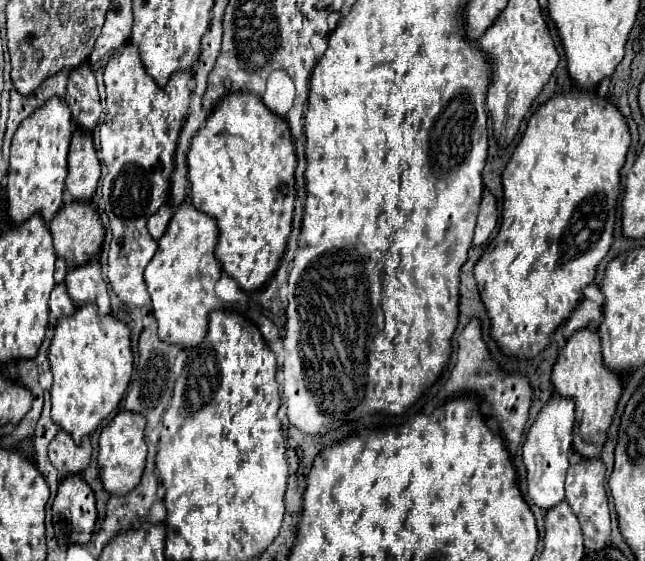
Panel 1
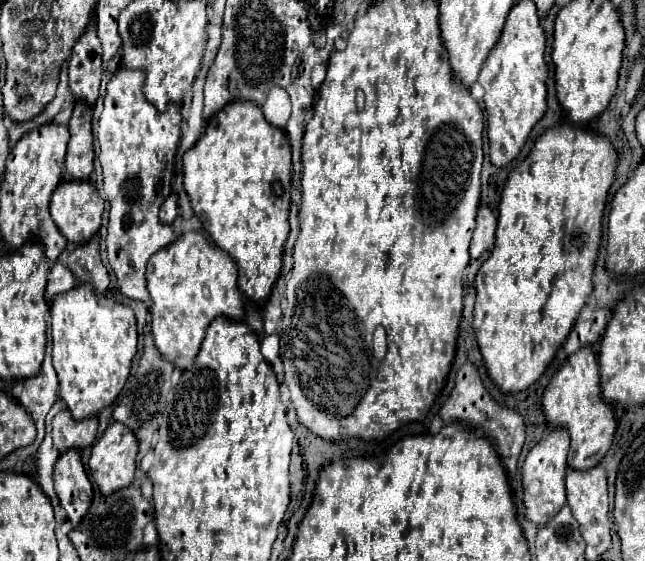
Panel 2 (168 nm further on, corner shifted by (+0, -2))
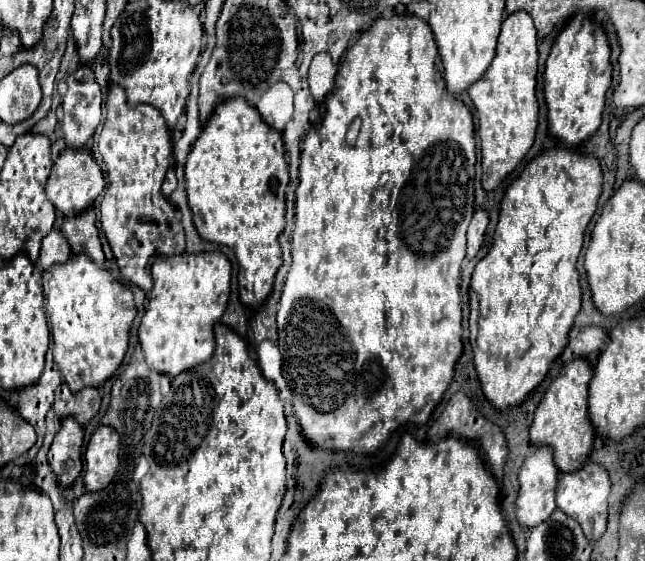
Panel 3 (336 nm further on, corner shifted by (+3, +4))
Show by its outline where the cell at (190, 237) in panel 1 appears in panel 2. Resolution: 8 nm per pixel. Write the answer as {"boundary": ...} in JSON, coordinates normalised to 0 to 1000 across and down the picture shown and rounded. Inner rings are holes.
{"boundary":[[[313,412],[285,415],[236,455],[226,480],[229,522],[236,533],[236,601],[248,633],[254,633],[270,654],[298,654],[319,586],[338,561],[366,572],[378,569],[381,558],[366,494],[366,469]]]}

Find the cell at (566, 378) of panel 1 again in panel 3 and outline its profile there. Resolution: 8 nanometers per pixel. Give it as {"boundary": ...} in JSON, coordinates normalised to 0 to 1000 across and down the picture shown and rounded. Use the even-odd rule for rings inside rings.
{"boundary":[[[895,640],[876,651],[873,668],[864,668],[864,676],[851,686],[848,701],[842,704],[829,733],[826,758],[820,765],[823,793],[851,793],[857,800],[860,829],[873,843],[888,843],[901,836],[901,829],[910,825],[913,804],[919,797],[922,768],[910,747],[910,693],[916,672],[919,658],[907,640]]]}

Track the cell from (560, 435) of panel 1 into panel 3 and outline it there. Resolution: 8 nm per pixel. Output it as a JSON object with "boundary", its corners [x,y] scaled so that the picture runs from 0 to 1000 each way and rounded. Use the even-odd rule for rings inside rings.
{"boundary":[[[833,797],[814,822],[805,840],[805,882],[802,882],[802,932],[814,943],[823,943],[854,922],[860,911],[860,868],[864,868],[867,840],[857,825],[854,797]]]}

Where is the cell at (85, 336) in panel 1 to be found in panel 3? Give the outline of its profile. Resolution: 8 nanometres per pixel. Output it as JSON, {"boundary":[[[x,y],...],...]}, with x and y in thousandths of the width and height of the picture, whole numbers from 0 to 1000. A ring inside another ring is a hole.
{"boundary":[[[129,451],[110,455],[101,469],[85,469],[76,480],[76,490],[73,565],[88,654],[113,697],[153,690],[175,668],[197,629],[200,586],[212,561],[206,522],[163,476],[150,472]]]}

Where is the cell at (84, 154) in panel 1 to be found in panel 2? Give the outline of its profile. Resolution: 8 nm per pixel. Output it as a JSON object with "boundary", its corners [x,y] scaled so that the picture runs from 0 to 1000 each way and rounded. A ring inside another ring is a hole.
{"boundary":[[[118,184],[105,219],[109,255],[102,273],[102,308],[109,319],[136,323],[146,305],[146,262],[143,262],[143,191]]]}

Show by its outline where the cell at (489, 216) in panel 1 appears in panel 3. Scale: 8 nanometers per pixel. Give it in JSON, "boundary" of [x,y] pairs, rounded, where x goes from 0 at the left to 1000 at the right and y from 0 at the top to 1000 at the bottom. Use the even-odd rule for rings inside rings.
{"boundary":[[[740,376],[733,383],[727,408],[724,408],[724,462],[733,462],[743,451],[749,426],[752,426],[755,398],[758,398],[758,387],[755,387],[752,376]]]}

